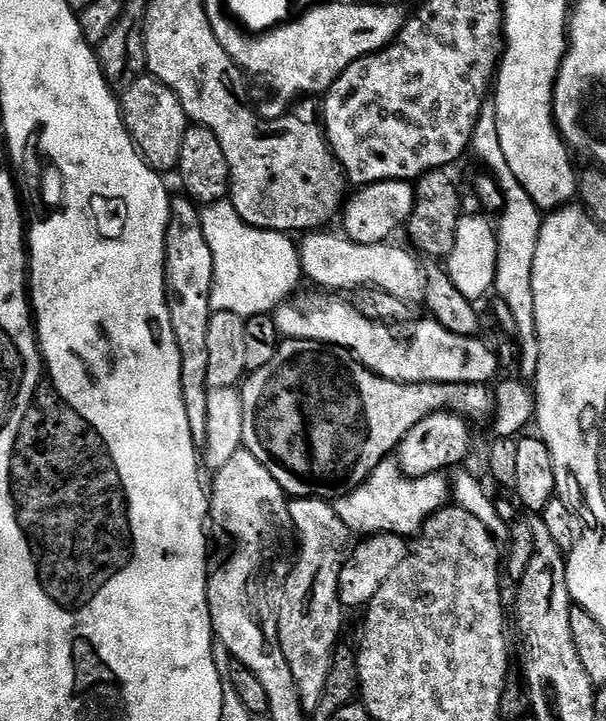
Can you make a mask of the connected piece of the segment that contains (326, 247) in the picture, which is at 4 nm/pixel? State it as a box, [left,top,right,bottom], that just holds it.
[299,230,424,301]

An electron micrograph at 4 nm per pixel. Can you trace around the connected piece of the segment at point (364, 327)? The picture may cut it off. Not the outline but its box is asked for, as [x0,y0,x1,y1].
[274,294,501,384]

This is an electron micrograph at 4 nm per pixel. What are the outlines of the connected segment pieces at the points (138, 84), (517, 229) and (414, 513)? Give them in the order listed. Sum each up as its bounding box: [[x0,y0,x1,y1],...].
[[119,74,190,174],[470,106,542,378],[335,459,450,538]]

